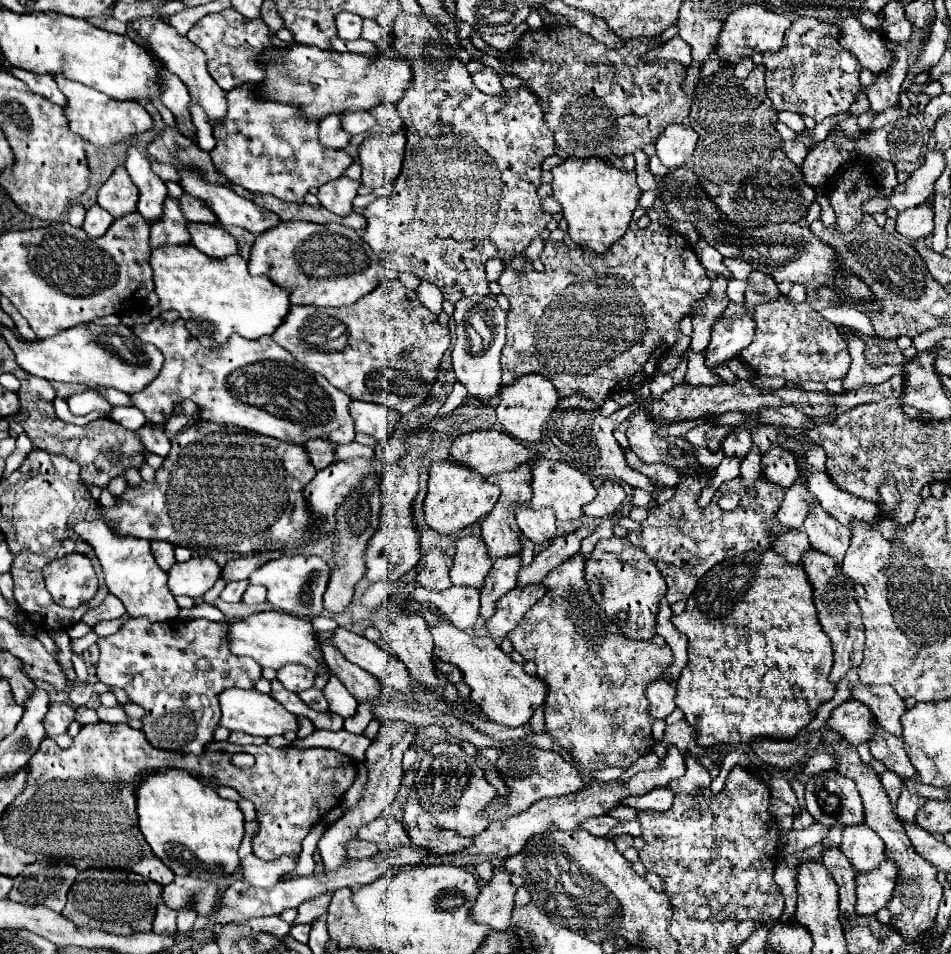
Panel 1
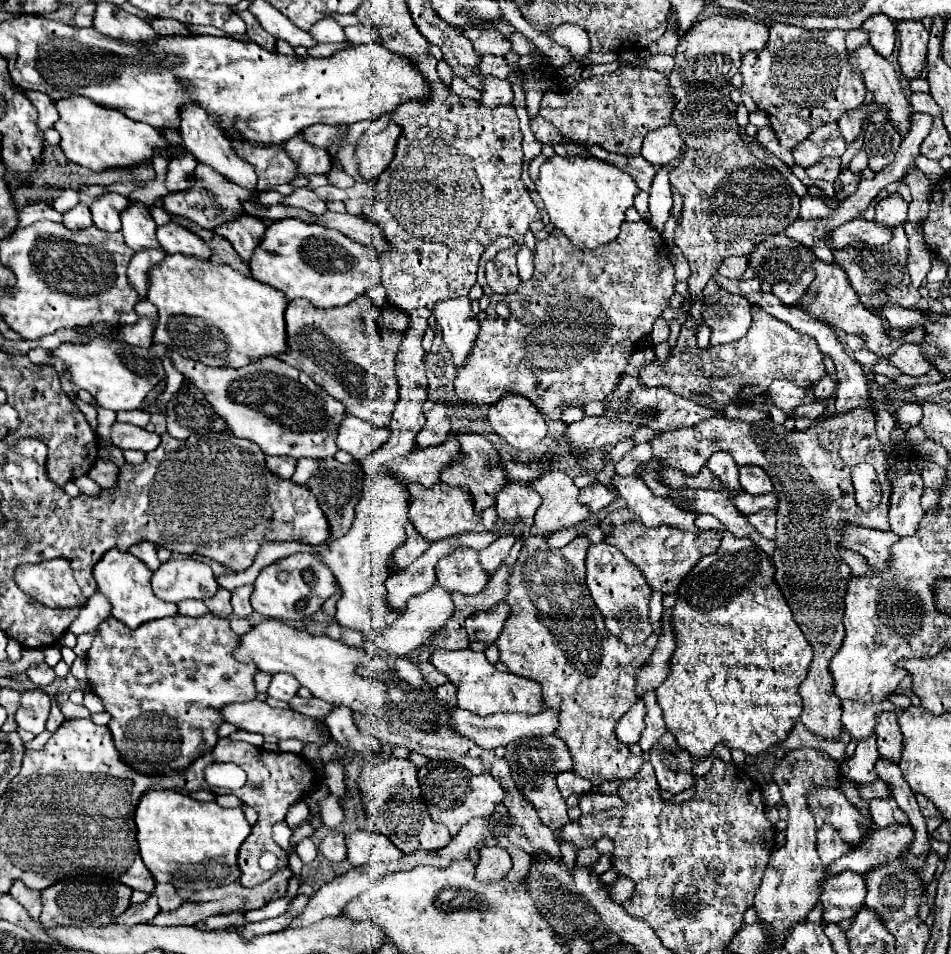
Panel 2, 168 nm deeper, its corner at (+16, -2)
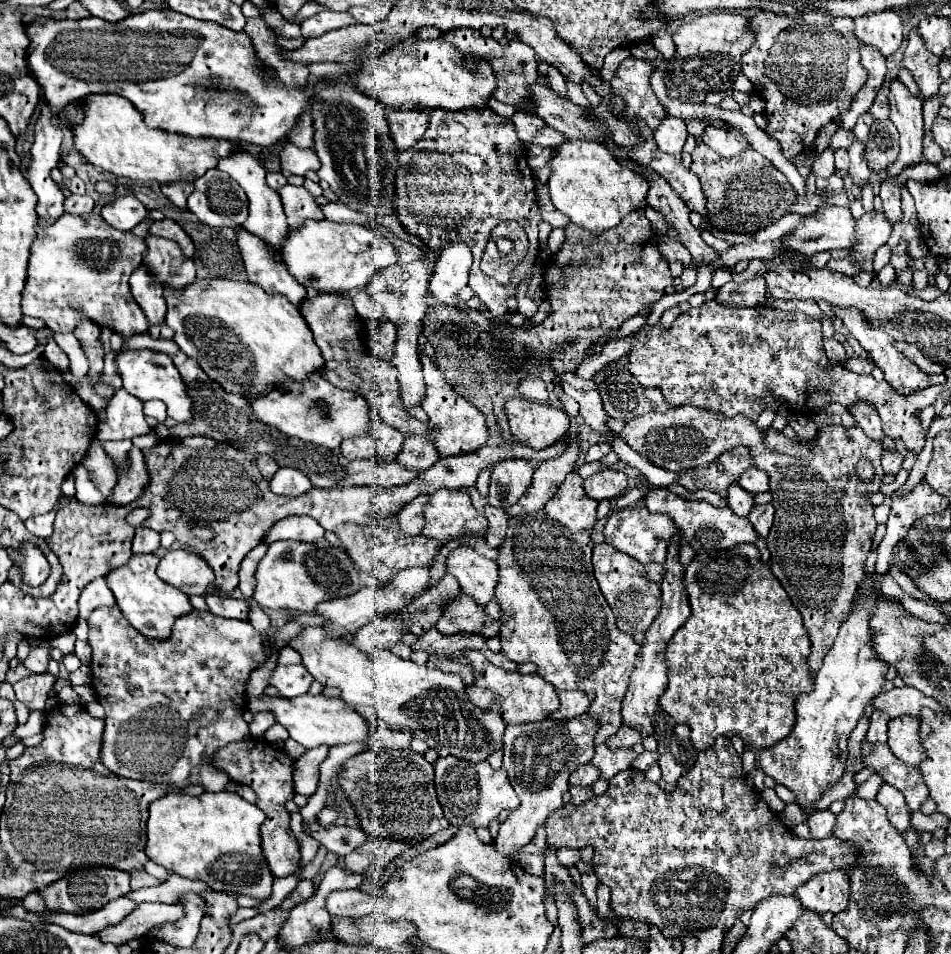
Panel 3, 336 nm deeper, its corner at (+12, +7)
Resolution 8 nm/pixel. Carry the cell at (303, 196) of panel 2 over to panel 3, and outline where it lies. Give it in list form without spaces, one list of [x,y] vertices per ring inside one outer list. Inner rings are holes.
[[[284,185],[280,191],[284,213],[288,217],[290,229],[300,229],[306,219],[324,219],[320,205],[314,201],[314,197],[304,189],[304,187],[294,187],[294,185]]]

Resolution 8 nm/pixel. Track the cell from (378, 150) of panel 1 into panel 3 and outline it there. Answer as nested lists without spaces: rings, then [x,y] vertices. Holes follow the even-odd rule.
[[[392,111],[388,115],[388,125],[392,131],[392,137],[396,141],[398,153],[412,147],[420,137],[424,135],[428,127],[428,113],[420,111]]]

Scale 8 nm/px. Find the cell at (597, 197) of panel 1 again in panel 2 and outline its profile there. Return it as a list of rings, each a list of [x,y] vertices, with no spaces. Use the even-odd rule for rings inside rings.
[[[554,156],[540,168],[536,190],[544,200],[550,222],[566,234],[576,248],[598,248],[616,240],[624,212],[634,204],[638,186],[616,166],[596,158]]]

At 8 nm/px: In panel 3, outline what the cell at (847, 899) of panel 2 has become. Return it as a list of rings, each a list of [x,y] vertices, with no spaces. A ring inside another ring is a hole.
[[[836,869],[812,877],[808,883],[796,887],[794,895],[800,899],[800,903],[804,903],[806,909],[812,909],[820,915],[826,911],[836,915],[848,905],[848,885],[848,873],[844,869]]]

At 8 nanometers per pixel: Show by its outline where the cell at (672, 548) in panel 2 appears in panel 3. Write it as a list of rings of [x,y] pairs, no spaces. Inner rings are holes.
[[[636,505],[636,507],[622,509],[618,513],[612,513],[604,527],[606,543],[616,547],[622,553],[628,553],[630,557],[636,557],[642,565],[652,561],[662,565],[666,561],[666,547],[670,543],[670,537],[678,533],[680,529],[676,529],[674,521],[668,519],[668,515],[654,515],[644,505]]]

